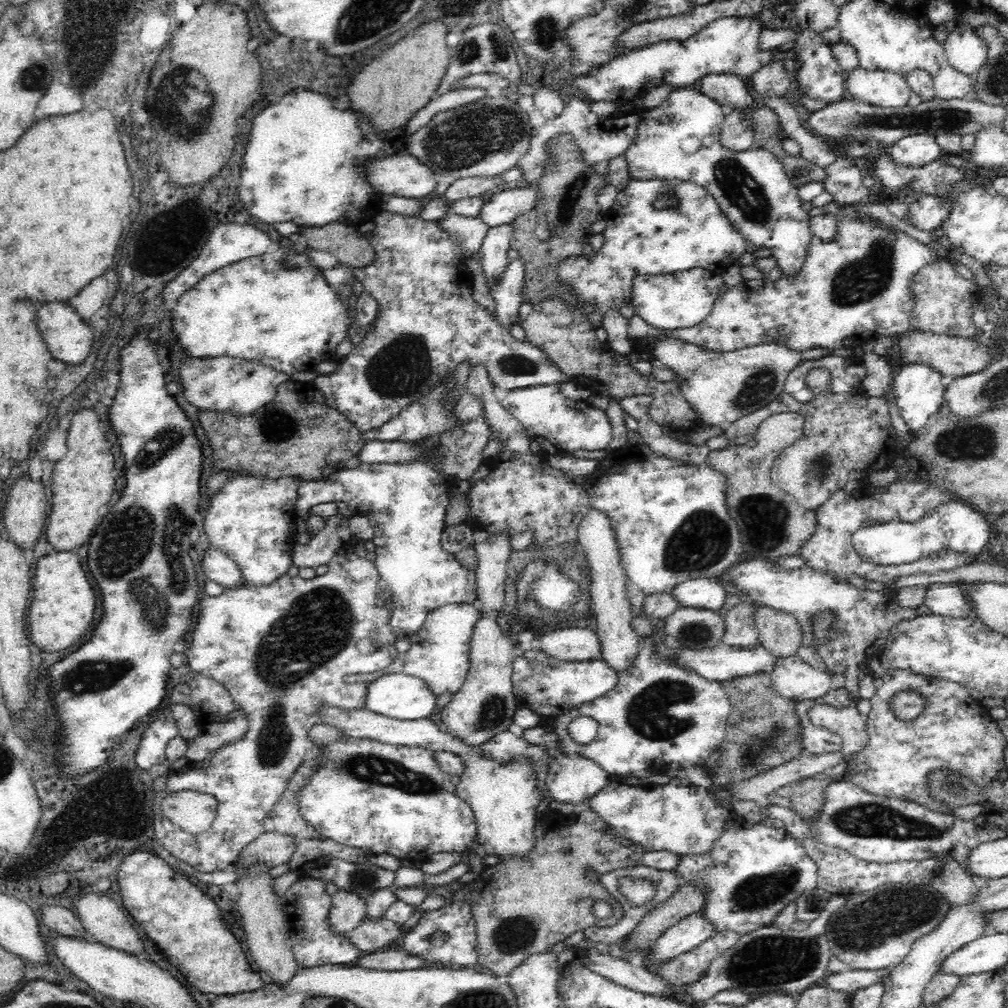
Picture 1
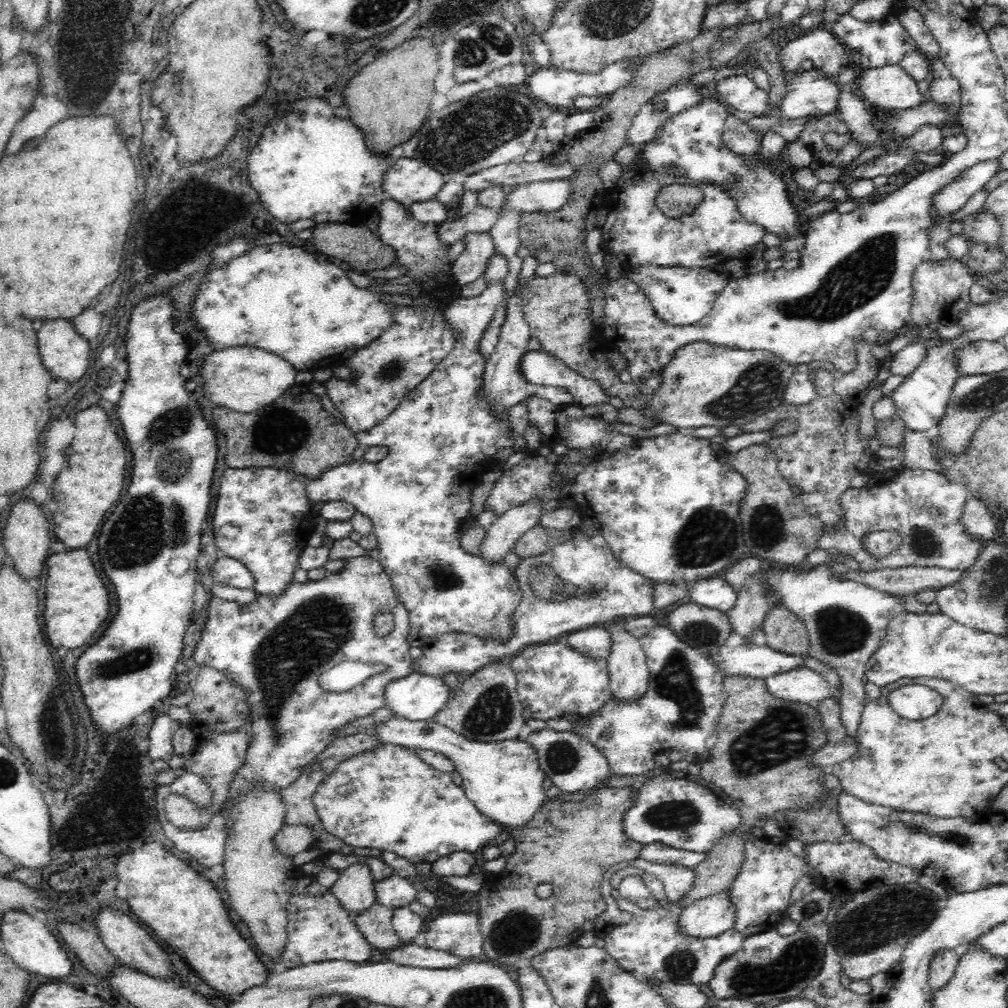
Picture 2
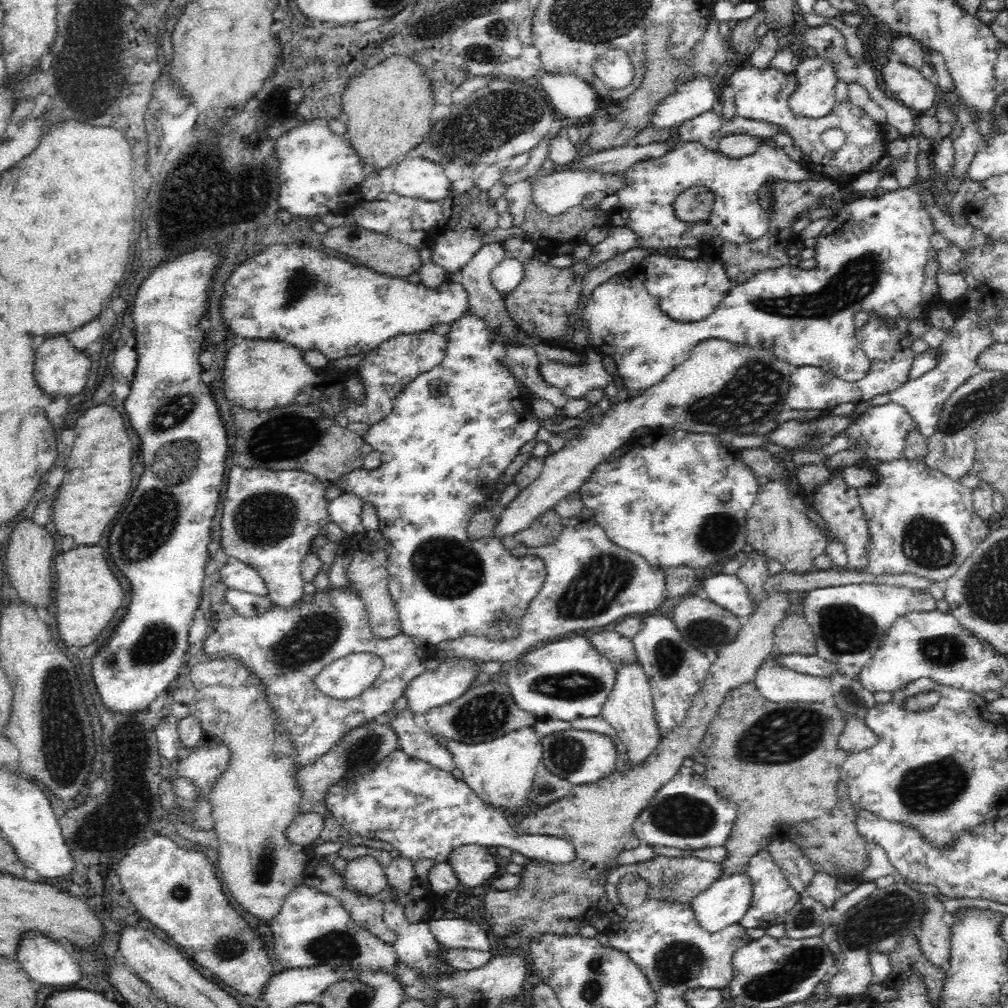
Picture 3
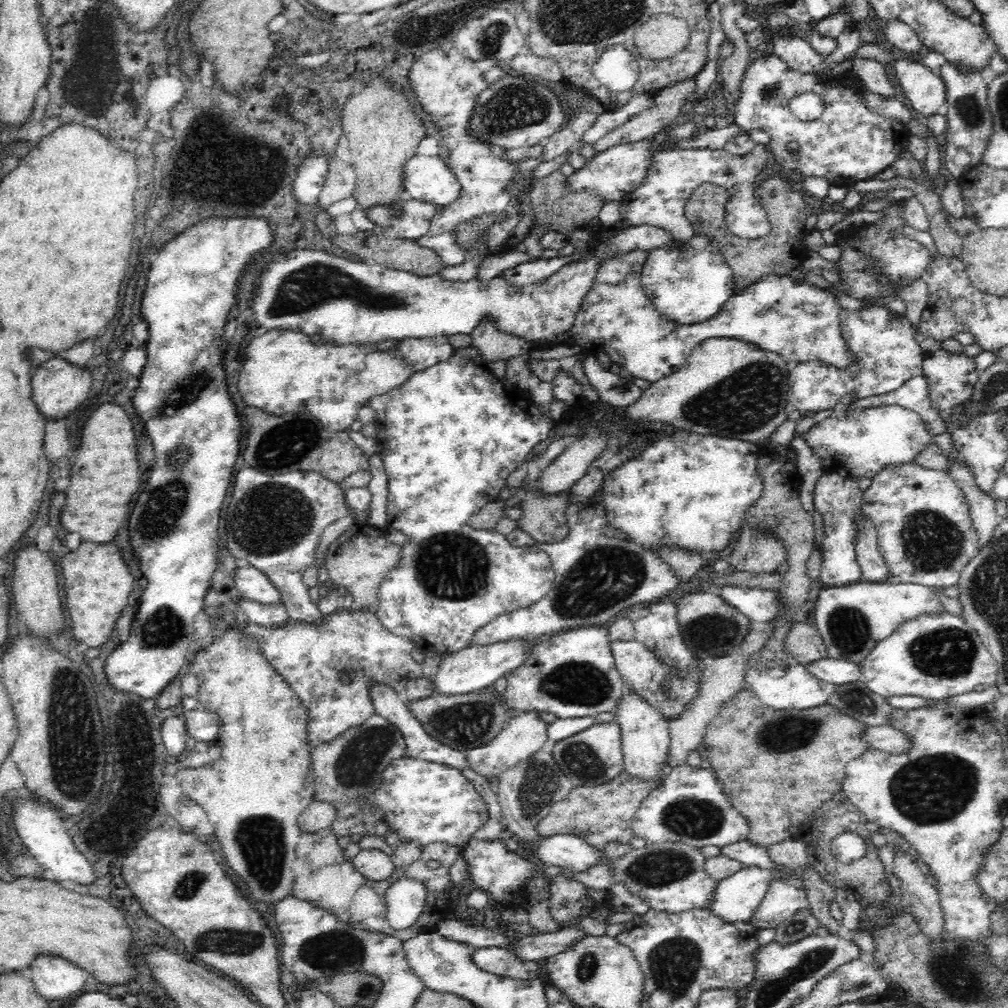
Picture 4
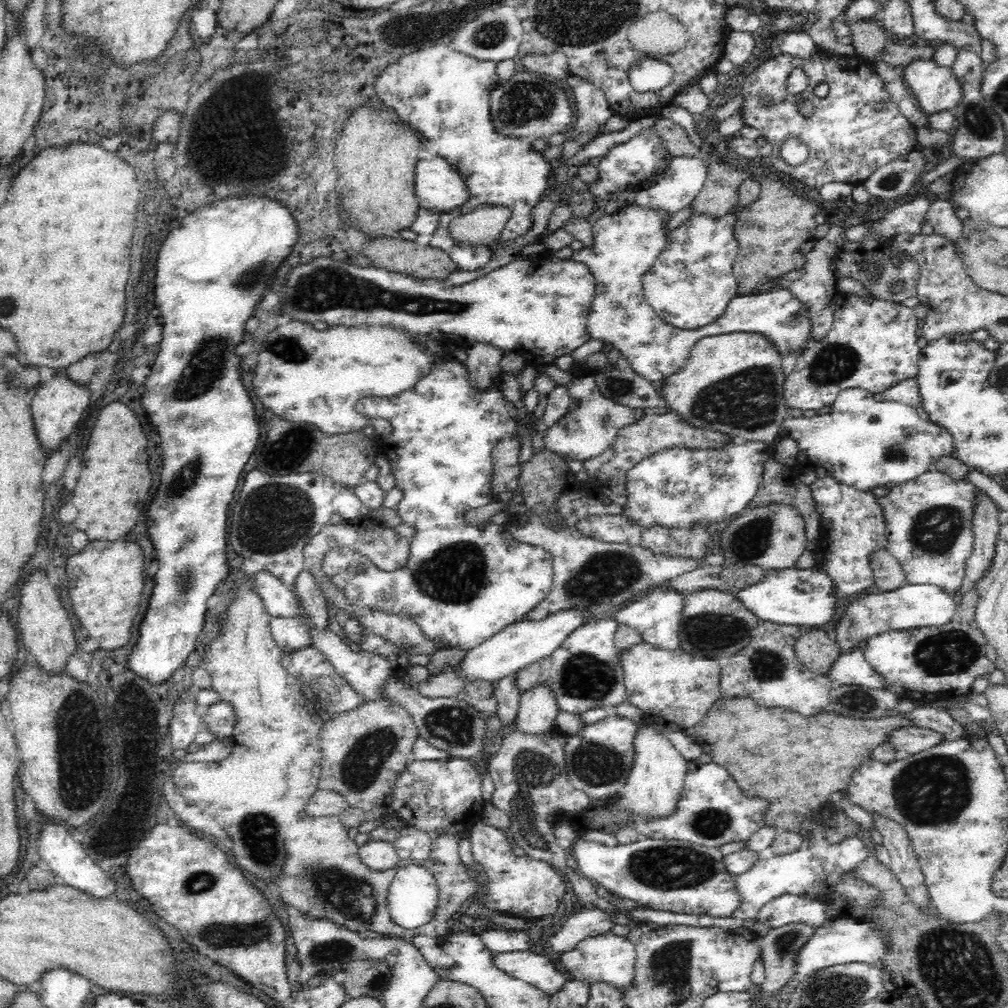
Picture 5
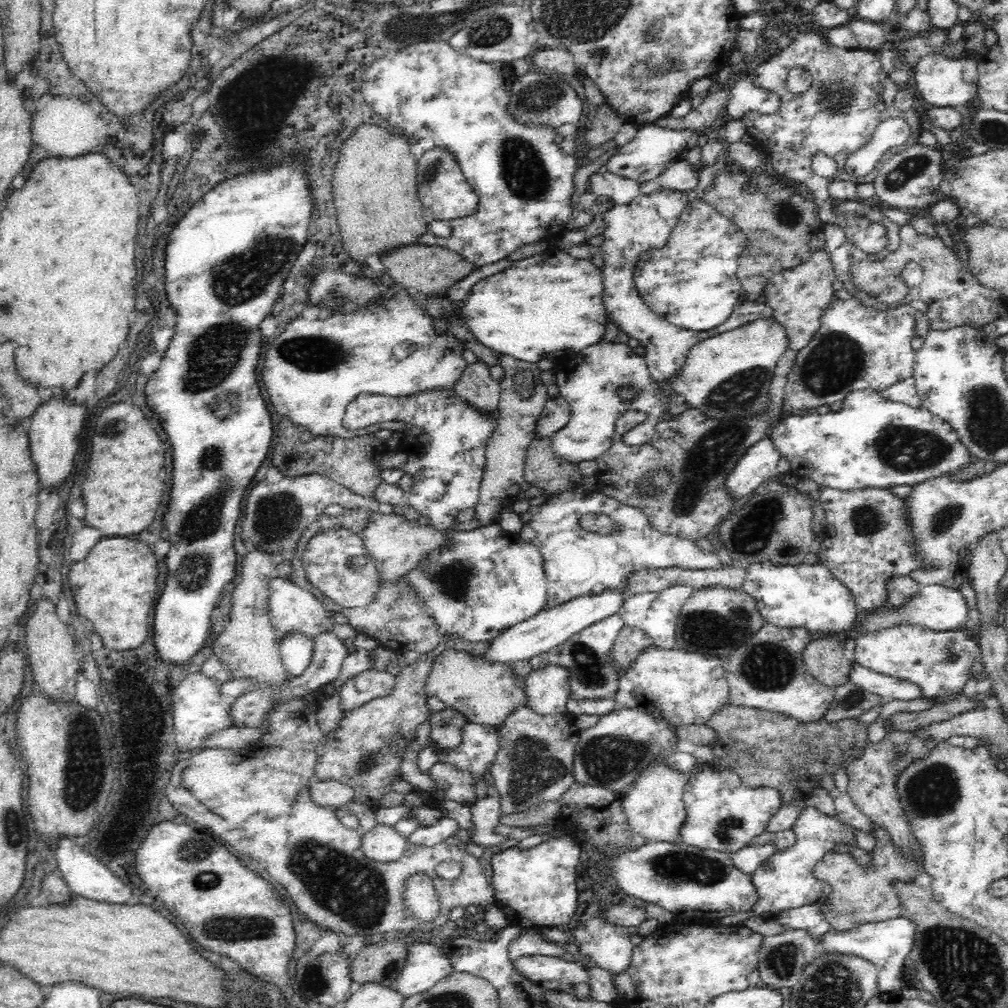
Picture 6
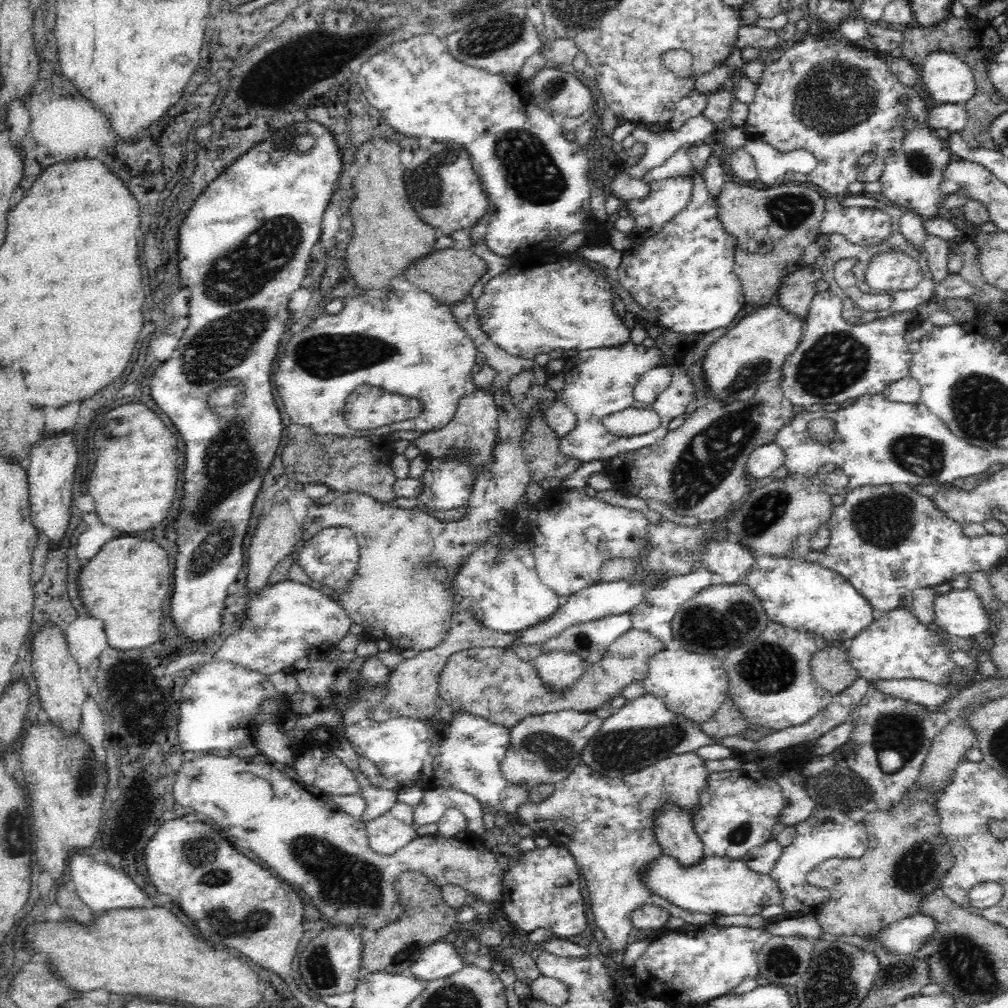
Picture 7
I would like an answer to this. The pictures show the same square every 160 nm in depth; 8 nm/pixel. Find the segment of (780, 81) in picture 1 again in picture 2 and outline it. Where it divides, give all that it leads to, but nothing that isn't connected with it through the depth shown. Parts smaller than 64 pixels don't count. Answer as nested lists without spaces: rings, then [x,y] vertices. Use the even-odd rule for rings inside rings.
[[[825,24],[779,47],[778,58],[786,74],[800,70],[799,65],[807,58],[813,61],[814,67],[822,68],[824,74],[832,78],[838,78],[846,68],[860,71],[857,62],[848,56],[844,41],[838,39],[832,28]]]

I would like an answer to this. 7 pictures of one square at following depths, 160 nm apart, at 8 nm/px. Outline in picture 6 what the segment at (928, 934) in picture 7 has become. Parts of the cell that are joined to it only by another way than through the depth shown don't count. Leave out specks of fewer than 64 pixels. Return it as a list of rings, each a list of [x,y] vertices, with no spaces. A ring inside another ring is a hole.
[[[902,916],[884,920],[884,922],[868,923],[850,930],[850,932],[826,932],[818,941],[826,951],[854,954],[874,963],[878,969],[878,986],[880,993],[884,994],[890,990],[898,990],[900,982],[897,976],[905,965],[908,954],[914,948],[916,942],[916,932],[918,932],[918,923],[912,919]]]

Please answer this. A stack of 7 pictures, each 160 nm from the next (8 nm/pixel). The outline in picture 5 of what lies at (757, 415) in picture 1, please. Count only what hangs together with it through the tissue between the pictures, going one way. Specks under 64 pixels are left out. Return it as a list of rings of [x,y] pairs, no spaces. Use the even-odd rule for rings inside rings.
[[[888,550],[874,552],[871,556],[870,566],[874,572],[877,592],[894,592],[906,586],[906,573],[900,561],[894,558]]]

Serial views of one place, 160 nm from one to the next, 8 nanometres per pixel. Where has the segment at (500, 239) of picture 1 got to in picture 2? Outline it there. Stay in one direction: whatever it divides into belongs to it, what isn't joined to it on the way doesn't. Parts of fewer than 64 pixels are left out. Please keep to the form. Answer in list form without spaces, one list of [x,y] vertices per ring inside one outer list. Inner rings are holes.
[[[496,253],[484,276],[489,280],[488,290],[472,299],[460,296],[443,306],[442,315],[454,333],[452,350],[380,424],[357,432],[357,439],[363,448],[387,448],[385,457],[376,463],[338,464],[307,482],[310,503],[342,500],[354,504],[356,510],[372,519],[372,533],[377,537],[381,567],[389,576],[397,602],[408,611],[410,635],[414,642],[422,638],[438,638],[442,634],[467,634],[481,640],[504,643],[516,632],[514,614],[522,600],[516,573],[502,561],[490,561],[484,555],[472,554],[460,546],[462,524],[470,518],[472,508],[471,488],[484,471],[494,467],[491,459],[500,450],[514,446],[508,410],[498,415],[494,403],[480,398],[485,386],[484,368],[487,363],[486,355],[480,349],[480,340],[492,323],[496,305],[504,296],[506,274],[508,263],[502,254]]]

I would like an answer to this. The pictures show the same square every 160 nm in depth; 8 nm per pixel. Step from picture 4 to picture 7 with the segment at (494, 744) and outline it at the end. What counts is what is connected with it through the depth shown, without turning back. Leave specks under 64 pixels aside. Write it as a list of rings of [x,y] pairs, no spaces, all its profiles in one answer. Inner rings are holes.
[[[552,649],[540,653],[534,660],[540,677],[556,690],[572,684],[585,671],[586,659],[568,649]]]

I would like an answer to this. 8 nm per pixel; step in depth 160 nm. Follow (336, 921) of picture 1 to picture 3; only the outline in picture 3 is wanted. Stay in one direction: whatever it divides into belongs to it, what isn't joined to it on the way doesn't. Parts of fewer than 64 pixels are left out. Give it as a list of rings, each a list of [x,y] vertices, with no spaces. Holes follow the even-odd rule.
[[[372,855],[359,856],[349,861],[345,878],[348,887],[366,895],[376,894],[389,887],[385,867],[381,866]]]

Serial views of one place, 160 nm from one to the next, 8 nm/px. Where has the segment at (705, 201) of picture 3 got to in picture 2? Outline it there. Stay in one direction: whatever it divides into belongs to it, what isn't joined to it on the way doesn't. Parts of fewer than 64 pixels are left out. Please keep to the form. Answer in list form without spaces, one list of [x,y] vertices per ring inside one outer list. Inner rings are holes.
[[[672,184],[662,188],[656,196],[656,206],[667,216],[673,219],[690,216],[698,210],[704,202],[704,193],[696,184]]]

